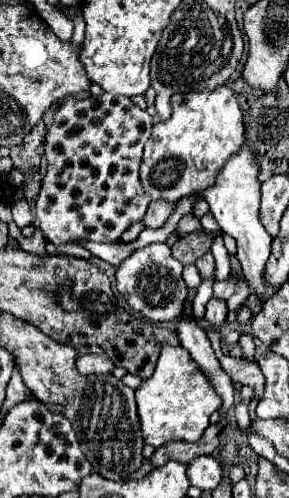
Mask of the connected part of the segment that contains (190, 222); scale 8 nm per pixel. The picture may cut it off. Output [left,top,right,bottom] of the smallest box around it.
[176,214,202,238]

